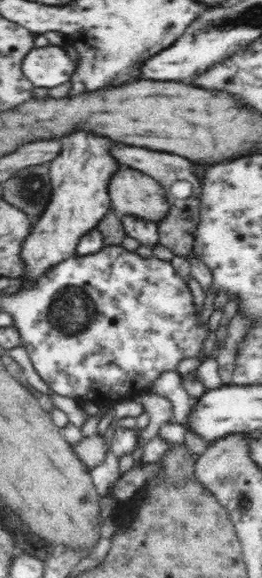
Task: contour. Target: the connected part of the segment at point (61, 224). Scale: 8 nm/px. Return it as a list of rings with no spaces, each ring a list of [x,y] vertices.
[[[84,130],[74,131],[61,136],[58,140],[61,144],[60,154],[49,162],[49,175],[52,185],[50,202],[48,202],[46,210],[40,214],[40,218],[32,221],[30,234],[22,242],[22,250],[20,250],[20,257],[24,261],[24,274],[22,276],[25,278],[25,288],[32,286],[32,283],[36,282],[38,278],[42,278],[46,271],[54,268],[60,261],[75,256],[80,238],[94,229],[100,220],[106,216],[106,213],[113,208],[110,195],[108,195],[108,182],[120,168],[118,161],[110,153],[113,140]]]

